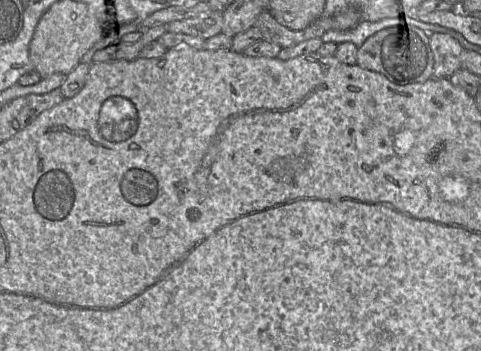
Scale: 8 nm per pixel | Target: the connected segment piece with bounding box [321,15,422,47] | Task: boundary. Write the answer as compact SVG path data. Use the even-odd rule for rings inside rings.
M413 15L389 16L376 22L361 22L355 28L349 30L329 30L322 35L321 40L322 42L332 42L336 44L351 42L357 47L360 47L368 37L387 26L397 24L419 25L419 21L422 20L420 18L414 17Z

